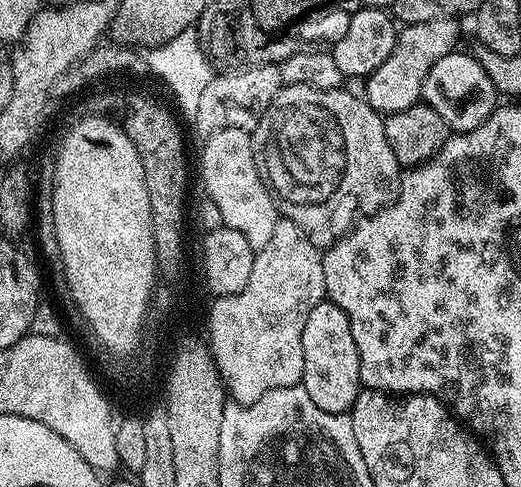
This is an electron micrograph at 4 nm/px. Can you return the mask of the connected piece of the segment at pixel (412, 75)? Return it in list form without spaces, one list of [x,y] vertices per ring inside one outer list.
[[[435,19],[425,23],[409,23],[399,28],[390,57],[386,57],[386,61],[382,61],[382,65],[367,76],[365,83],[368,84],[362,90],[363,98],[373,110],[387,117],[421,102],[426,73],[430,73],[436,62],[457,46],[456,38],[460,35],[458,24],[456,19]]]

